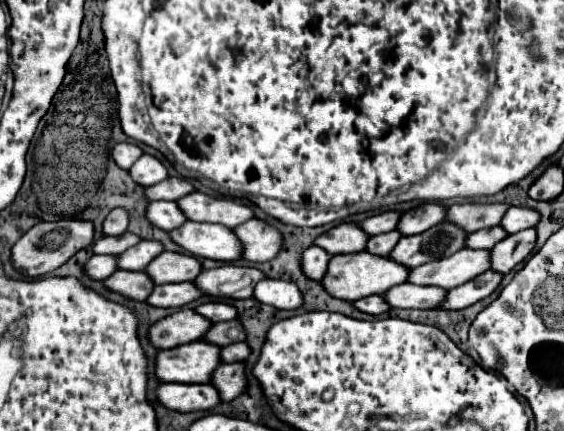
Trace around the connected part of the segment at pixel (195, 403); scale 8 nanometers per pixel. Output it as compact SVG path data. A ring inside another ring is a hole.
M163 383L157 389L157 403L171 411L209 411L219 405L219 393L213 385Z

